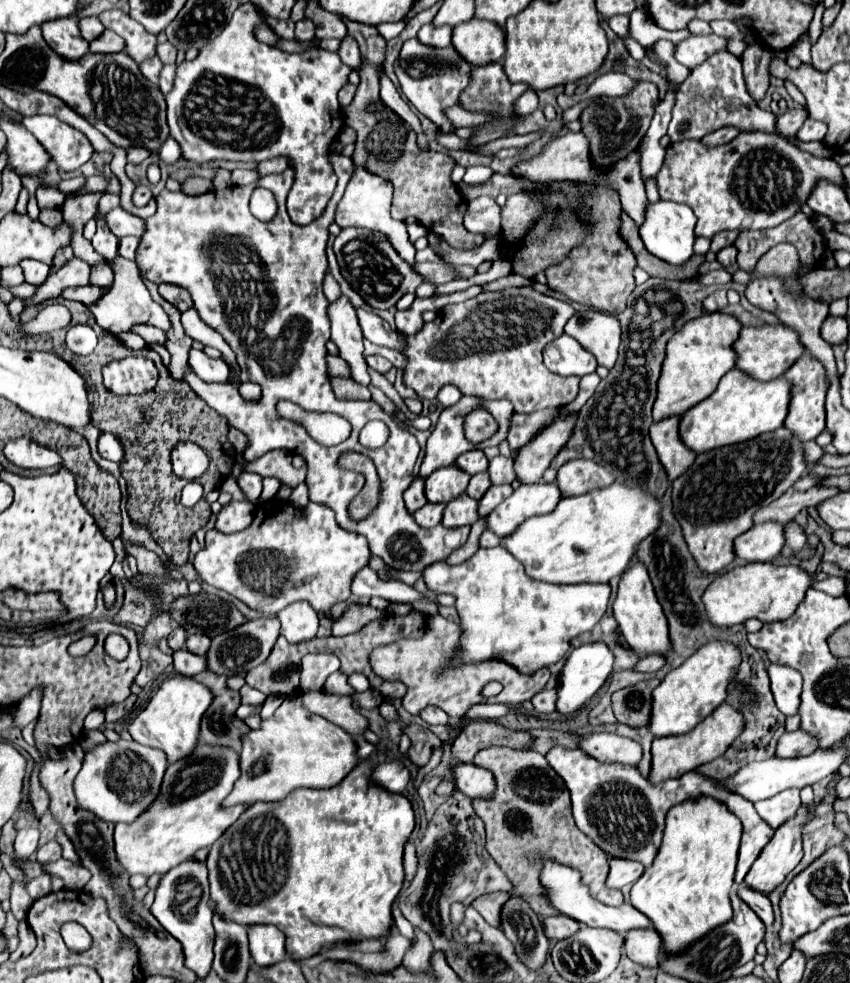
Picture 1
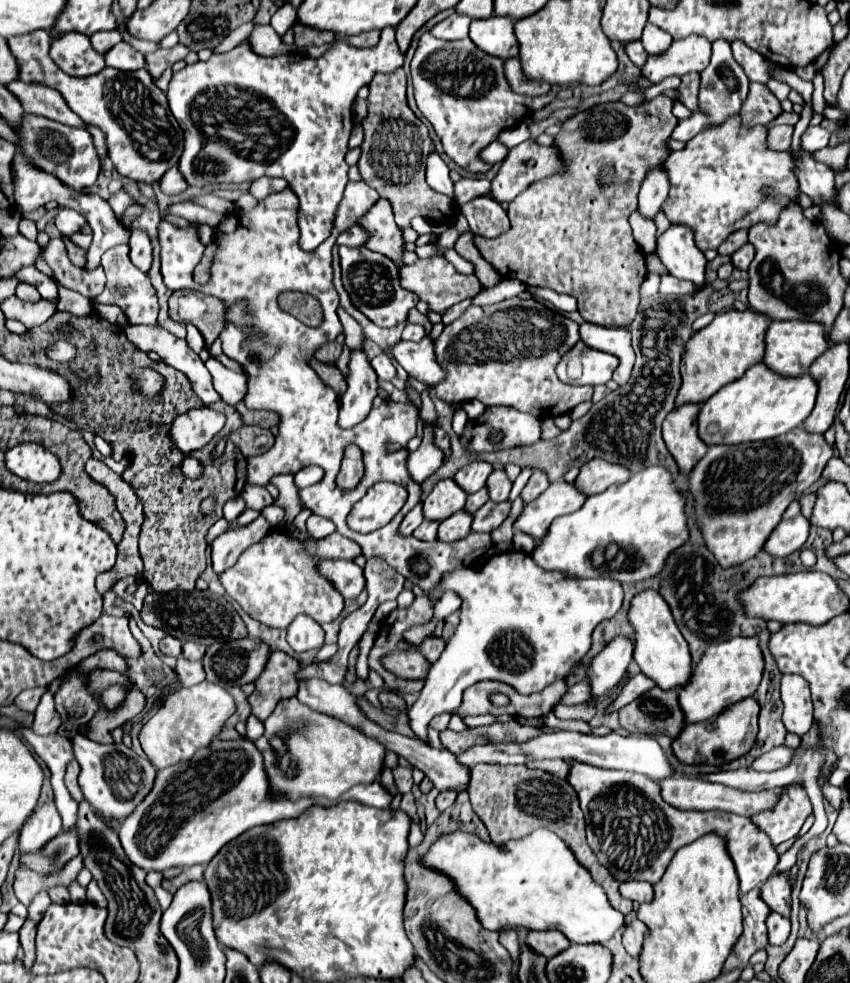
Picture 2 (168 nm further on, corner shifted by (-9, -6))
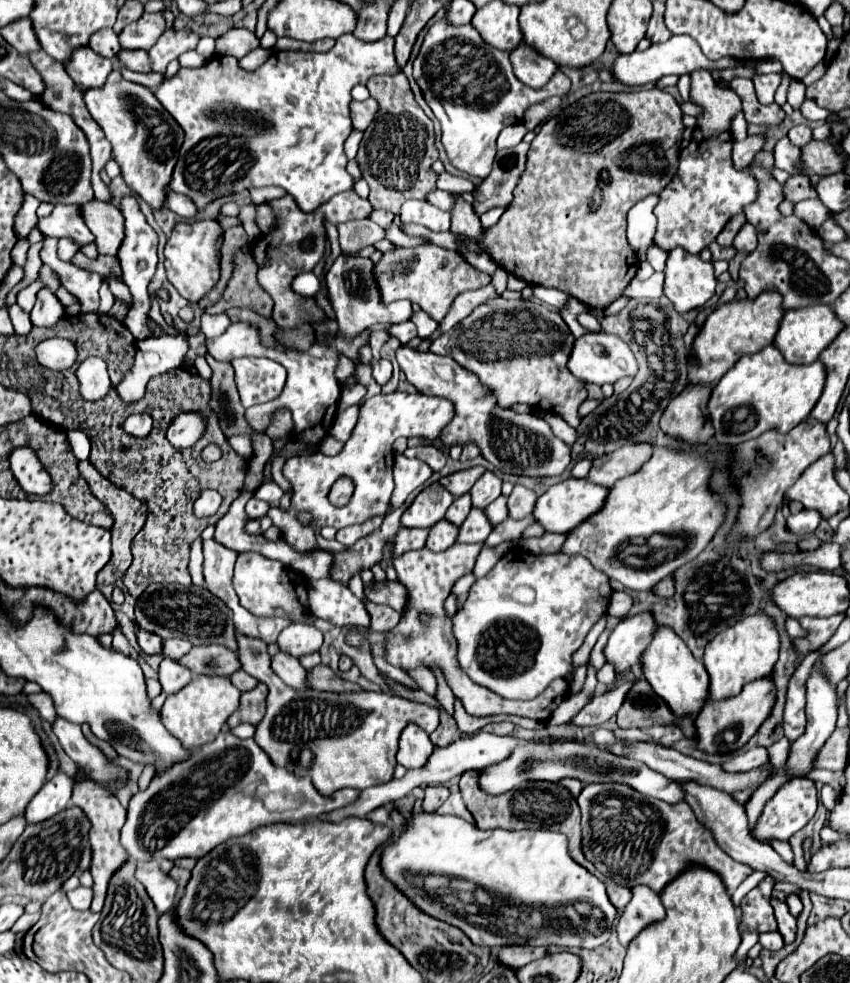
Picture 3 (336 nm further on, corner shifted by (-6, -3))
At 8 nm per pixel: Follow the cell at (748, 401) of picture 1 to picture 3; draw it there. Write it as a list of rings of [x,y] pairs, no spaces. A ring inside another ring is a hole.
[[[774,345],[754,355],[744,355],[712,389],[708,415],[714,427],[714,439],[720,445],[738,445],[770,429],[778,433],[790,431],[810,415],[822,393],[824,377],[826,371],[820,361],[812,365],[786,363]]]

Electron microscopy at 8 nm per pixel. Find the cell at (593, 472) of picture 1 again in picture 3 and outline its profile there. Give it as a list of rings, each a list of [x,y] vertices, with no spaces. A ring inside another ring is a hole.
[[[646,443],[624,445],[614,453],[596,457],[592,461],[588,481],[602,487],[612,487],[614,481],[638,471],[650,457],[652,457],[652,447],[646,447]]]

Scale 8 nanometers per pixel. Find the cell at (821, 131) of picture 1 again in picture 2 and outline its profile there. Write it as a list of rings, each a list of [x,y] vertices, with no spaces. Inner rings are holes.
[[[809,126],[801,136],[801,148],[807,152],[817,152],[829,142],[829,132],[821,126]]]

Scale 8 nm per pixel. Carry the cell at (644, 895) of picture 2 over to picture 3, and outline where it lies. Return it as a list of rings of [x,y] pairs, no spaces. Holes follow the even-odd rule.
[[[636,885],[632,887],[632,899],[626,905],[626,909],[622,911],[616,931],[618,931],[618,939],[620,943],[628,943],[648,925],[654,921],[664,919],[664,907],[660,903],[660,897],[656,891],[652,891],[646,885]]]

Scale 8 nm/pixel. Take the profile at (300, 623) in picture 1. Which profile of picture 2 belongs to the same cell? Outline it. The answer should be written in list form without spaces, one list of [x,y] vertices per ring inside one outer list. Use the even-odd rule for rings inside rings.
[[[309,616],[295,618],[287,628],[287,642],[297,654],[321,648],[323,640],[325,640],[323,628]]]

